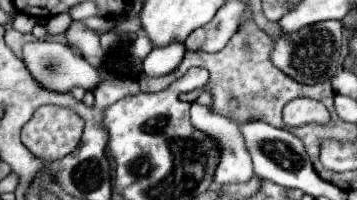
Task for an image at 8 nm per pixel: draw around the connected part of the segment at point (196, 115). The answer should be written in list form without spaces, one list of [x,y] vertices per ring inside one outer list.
[[[192,102],[190,120],[196,130],[206,132],[220,148],[220,166],[216,166],[214,182],[238,184],[252,178],[252,158],[234,120],[218,116],[208,106],[200,106],[196,102]]]

